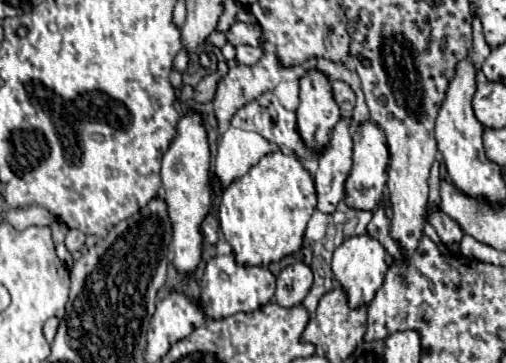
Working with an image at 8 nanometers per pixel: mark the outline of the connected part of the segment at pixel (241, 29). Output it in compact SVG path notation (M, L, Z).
M233 23L227 31L227 41L237 47L237 45L261 45L261 27L253 23Z

